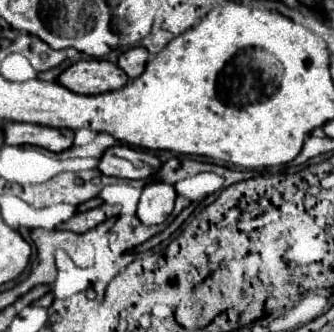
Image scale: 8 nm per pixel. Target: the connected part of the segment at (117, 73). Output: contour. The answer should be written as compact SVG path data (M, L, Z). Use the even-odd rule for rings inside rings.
M82 59L70 65L66 71L60 73L58 83L64 85L66 89L80 93L80 95L96 95L96 93L106 93L106 91L116 91L124 87L128 81L126 73L102 59Z

